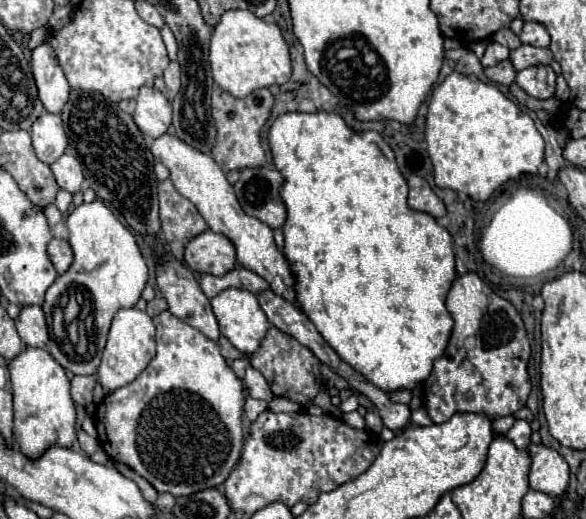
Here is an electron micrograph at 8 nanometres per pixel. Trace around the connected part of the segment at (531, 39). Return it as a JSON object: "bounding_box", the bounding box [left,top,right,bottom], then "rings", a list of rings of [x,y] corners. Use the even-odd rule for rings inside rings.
{"bounding_box":[519,23,549,47],"rings":[[[525,23],[523,25],[523,33],[519,35],[521,43],[525,45],[535,45],[535,47],[547,47],[549,45],[549,33],[541,23]]]}

